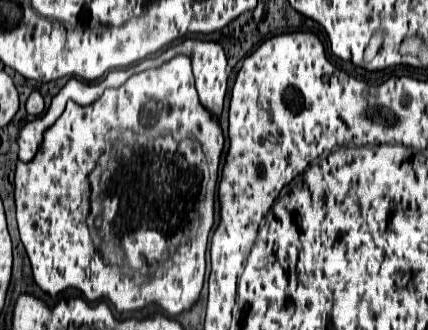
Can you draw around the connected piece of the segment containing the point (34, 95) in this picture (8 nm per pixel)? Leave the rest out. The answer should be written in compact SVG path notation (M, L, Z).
M31 92L29 100L27 100L27 112L29 112L29 114L33 114L33 116L39 116L43 110L45 110L43 96L41 96L39 92Z

